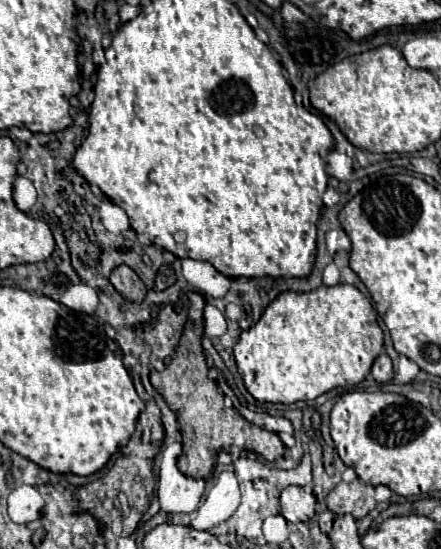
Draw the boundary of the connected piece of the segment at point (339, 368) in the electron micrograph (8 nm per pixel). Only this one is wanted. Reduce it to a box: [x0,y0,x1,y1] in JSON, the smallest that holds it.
[234,286,382,404]

